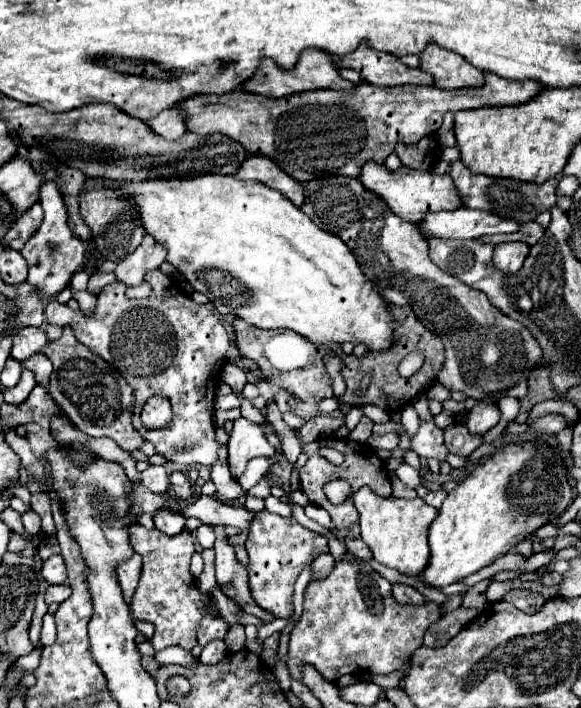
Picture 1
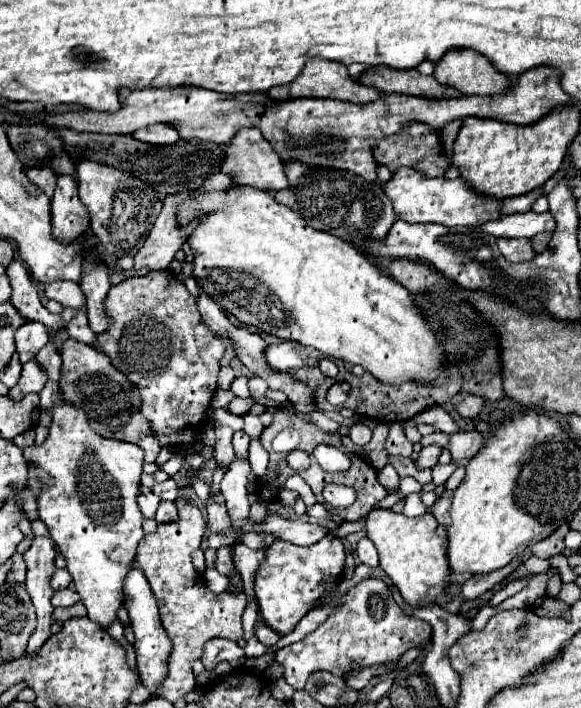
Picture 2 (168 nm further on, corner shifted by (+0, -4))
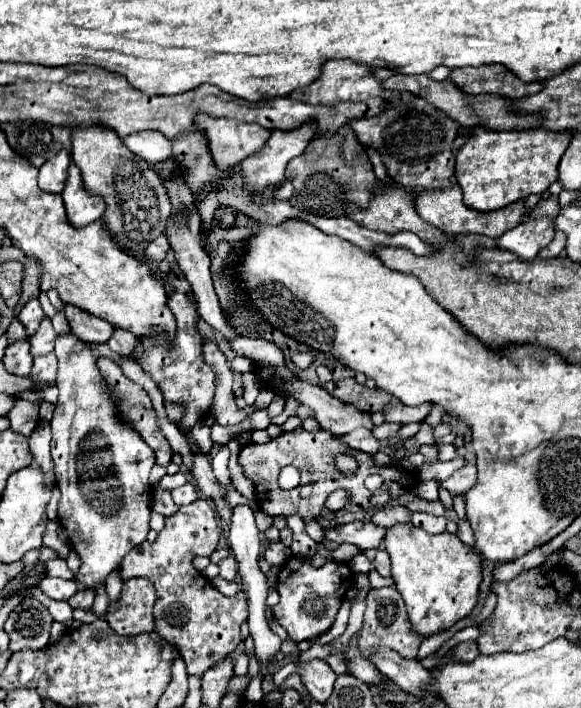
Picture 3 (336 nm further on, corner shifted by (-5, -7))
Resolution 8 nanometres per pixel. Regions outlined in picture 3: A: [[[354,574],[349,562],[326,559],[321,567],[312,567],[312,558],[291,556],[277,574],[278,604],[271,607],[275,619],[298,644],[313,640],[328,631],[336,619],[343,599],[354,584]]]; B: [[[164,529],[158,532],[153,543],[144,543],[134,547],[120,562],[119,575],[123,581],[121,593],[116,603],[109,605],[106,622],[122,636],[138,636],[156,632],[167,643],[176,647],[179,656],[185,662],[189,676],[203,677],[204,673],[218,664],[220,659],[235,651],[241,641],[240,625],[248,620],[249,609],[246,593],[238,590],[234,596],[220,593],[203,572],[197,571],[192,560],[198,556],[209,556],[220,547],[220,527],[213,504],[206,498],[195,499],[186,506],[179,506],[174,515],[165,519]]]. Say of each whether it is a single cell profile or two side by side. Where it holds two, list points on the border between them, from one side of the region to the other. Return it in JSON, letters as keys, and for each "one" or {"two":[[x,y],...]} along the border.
{"A":"one","B":{"two":[[123,582],[132,577],[144,577],[153,585],[155,594],[152,608],[154,631]]}}

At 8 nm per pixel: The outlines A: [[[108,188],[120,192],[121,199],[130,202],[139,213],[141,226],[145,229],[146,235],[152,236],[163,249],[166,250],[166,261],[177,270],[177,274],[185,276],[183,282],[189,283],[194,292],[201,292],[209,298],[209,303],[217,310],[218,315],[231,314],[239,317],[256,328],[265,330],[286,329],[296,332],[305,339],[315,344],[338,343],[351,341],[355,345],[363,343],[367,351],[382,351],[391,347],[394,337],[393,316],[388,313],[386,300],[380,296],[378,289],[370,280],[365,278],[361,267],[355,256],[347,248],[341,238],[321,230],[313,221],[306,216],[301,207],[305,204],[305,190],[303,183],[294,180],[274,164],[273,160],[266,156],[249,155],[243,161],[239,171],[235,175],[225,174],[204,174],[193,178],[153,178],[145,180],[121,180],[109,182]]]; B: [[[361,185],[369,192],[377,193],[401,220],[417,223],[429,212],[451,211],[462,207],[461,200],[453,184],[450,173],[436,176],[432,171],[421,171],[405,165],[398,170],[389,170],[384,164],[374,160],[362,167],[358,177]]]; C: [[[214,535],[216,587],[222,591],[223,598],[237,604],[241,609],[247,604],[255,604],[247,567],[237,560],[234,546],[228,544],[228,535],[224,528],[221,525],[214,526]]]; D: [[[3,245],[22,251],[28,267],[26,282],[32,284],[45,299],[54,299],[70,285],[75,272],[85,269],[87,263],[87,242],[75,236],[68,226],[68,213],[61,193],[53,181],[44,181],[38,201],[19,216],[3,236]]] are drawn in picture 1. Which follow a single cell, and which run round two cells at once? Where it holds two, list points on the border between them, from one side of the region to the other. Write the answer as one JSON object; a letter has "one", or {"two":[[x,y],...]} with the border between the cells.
{"A":{"two":[[233,177],[243,180],[260,181],[280,191],[300,209]]},"B":"one","C":"one","D":{"two":[[39,200],[43,211],[42,220],[38,228],[22,246],[22,250]]}}

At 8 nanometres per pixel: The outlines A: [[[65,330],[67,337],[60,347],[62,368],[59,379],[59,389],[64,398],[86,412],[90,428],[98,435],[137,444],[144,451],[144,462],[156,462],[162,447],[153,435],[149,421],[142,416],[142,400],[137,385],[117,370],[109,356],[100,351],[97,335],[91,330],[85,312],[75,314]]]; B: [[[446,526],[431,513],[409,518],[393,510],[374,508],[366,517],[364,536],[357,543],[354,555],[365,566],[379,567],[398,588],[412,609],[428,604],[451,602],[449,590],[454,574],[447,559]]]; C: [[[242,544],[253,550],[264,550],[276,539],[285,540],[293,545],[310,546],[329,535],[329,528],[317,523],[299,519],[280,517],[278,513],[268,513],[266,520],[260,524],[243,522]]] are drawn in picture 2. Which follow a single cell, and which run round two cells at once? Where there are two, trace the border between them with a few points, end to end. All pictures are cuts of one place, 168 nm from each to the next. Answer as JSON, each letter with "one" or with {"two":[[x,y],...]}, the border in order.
{"A":{"two":[[66,338],[78,339],[99,351]]},"B":{"two":[[364,536],[376,549],[379,566]]},"C":{"two":[[244,533],[247,531],[269,532],[278,538]]}}

